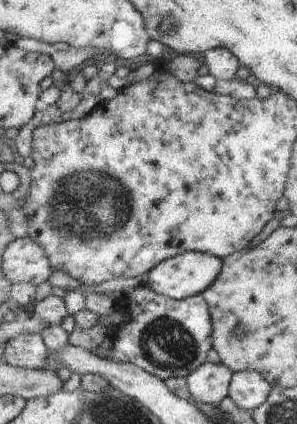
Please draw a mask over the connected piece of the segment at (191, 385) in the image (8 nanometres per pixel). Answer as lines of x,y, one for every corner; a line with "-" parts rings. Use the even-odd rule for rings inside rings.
207,362
186,377
187,388
194,402
219,405
229,396
233,376
233,370
224,363

